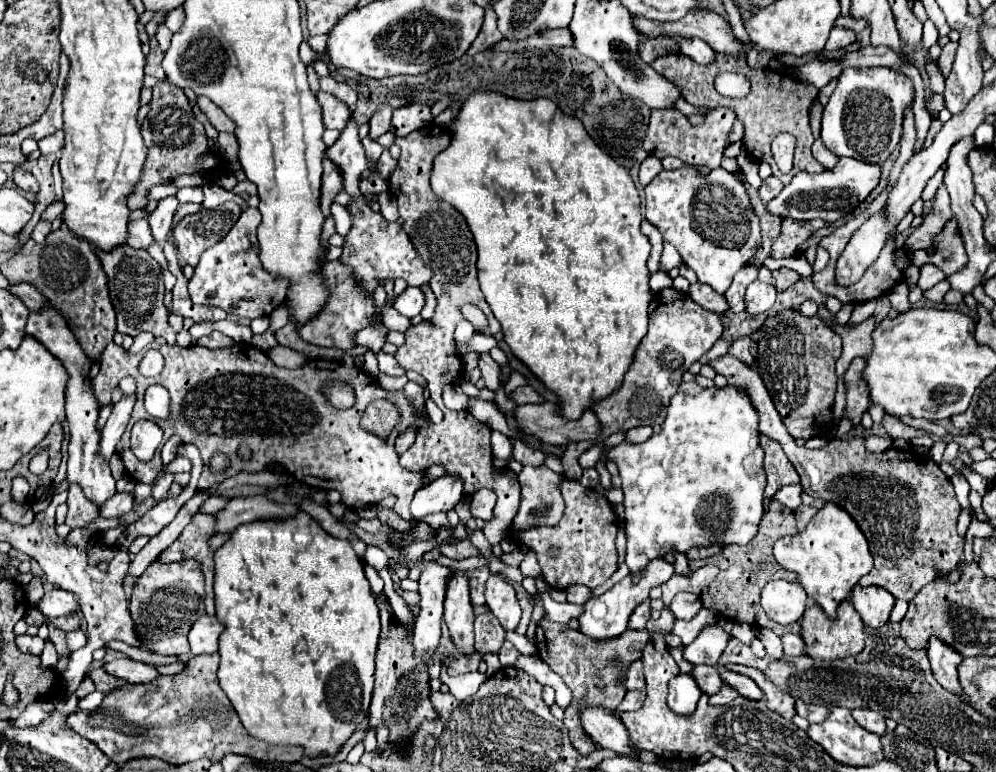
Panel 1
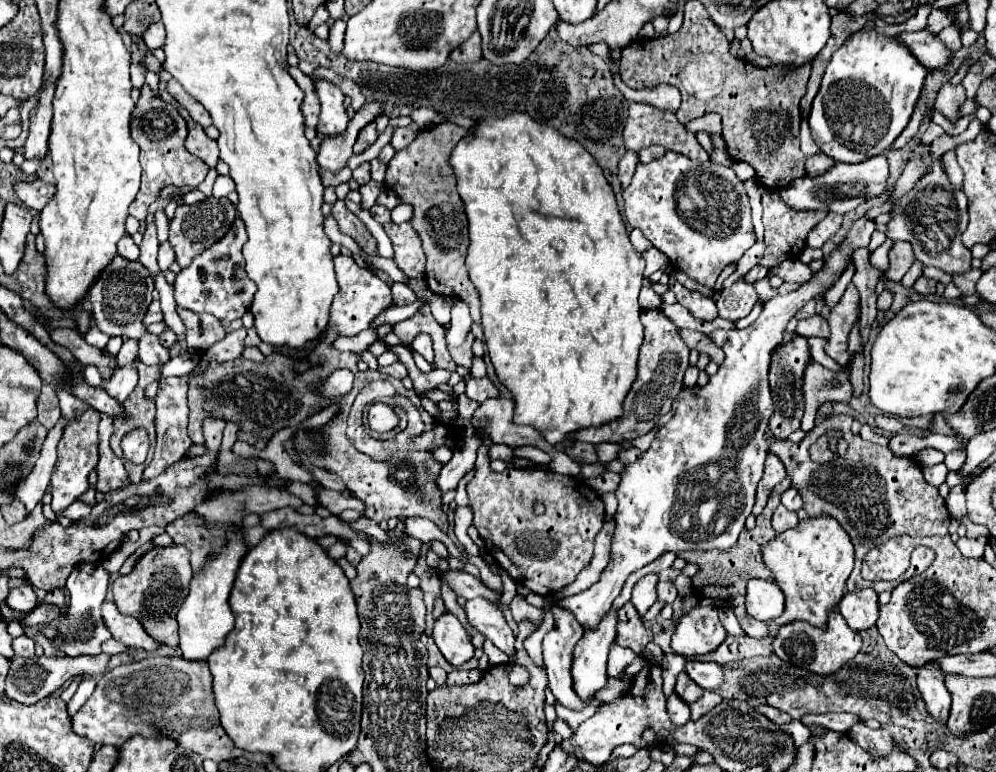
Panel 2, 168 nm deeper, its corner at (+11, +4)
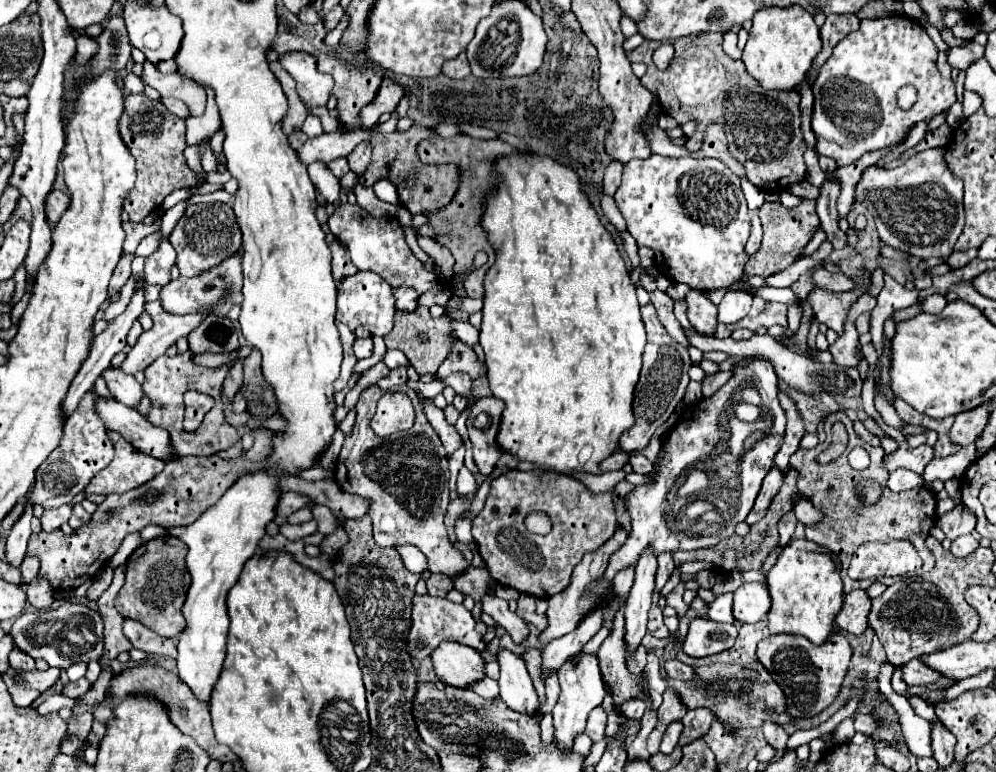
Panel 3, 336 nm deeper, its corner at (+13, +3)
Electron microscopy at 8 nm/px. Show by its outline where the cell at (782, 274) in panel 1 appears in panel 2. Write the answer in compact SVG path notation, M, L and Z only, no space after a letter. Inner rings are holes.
M785 260L783 264L771 268L771 272L781 276L785 282L797 282L797 284L805 284L813 276L809 266L803 264L801 260L795 260L795 262L793 260Z

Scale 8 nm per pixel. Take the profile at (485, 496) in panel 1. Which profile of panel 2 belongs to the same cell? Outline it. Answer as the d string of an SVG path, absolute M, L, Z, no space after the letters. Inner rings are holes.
M481 446L481 452L479 452L479 456L476 458L475 466L477 466L477 474L475 474L475 478L467 484L467 494L469 494L469 500L471 500L471 508L473 508L473 514L475 514L475 520L473 520L473 526L477 528L477 532L479 532L479 536L483 538L483 542L485 542L485 548L487 548L487 552L497 560L497 564L517 582L517 584L521 584L521 586L525 586L525 588L529 588L531 592L535 592L535 594L541 594L541 596L547 596L547 594L555 594L555 592L559 592L563 586L567 586L567 584L571 584L575 578L577 578L577 574L583 570L583 568L587 568L589 566L589 562L591 562L591 558L593 558L593 540L595 540L595 536L597 536L597 532L603 528L603 522L605 522L605 504L603 504L603 500L601 500L601 496L595 492L595 490L591 490L583 480L579 480L579 478L573 478L573 476L563 476L563 474L555 474L555 472L551 472L551 470L545 470L545 468L507 468L507 470L503 470L503 472L491 472L489 470L489 458L488 456L488 447ZM537 502L541 502L541 504L545 504L545 514L535 514L533 512L533 506L537 504Z

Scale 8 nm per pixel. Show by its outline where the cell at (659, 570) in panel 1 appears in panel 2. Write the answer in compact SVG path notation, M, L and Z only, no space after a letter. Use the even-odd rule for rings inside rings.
M609 612L595 630L587 630L573 650L571 678L581 700L589 700L607 684L607 654L615 642L617 614Z

